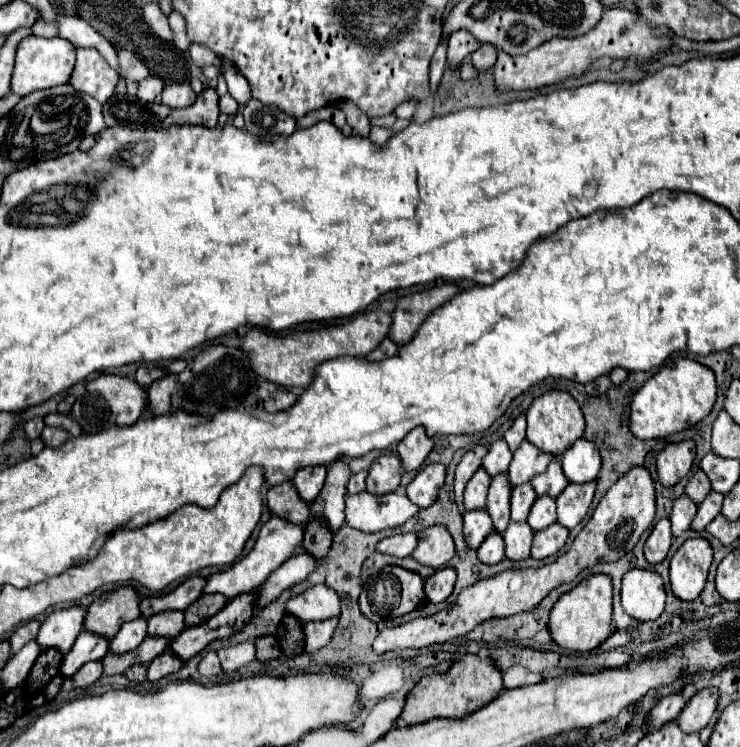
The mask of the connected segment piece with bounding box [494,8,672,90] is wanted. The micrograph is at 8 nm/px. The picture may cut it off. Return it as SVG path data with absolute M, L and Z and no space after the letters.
M606 8L600 22L586 32L586 36L578 36L572 40L548 40L546 44L540 44L538 48L530 50L528 54L522 56L510 56L502 50L498 50L498 60L496 60L496 84L504 90L528 90L528 88L540 88L546 84L554 84L572 76L580 76L586 72L586 68L596 60L596 58L626 58L626 60L640 60L646 62L656 54L662 54L668 50L672 44L672 38L656 38L652 34L652 24L644 22L638 18L638 14L632 14L630 10L624 8Z

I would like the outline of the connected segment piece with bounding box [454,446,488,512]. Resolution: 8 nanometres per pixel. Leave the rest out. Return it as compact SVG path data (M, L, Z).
M478 446L478 448L466 452L464 458L460 460L458 468L456 468L456 476L454 476L454 500L456 500L460 512L464 512L464 506L462 506L464 486L466 486L466 482L472 478L472 474L480 468L480 462L482 462L486 450L488 450L486 446Z

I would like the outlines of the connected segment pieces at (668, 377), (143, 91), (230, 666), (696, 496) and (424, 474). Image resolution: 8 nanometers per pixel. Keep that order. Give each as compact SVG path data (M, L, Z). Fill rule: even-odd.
M676 358L650 376L630 404L630 432L640 440L660 440L682 432L710 414L716 400L714 372L696 360Z
M148 76L144 80L140 80L140 88L138 88L138 98L142 102L154 102L154 98L162 92L164 82L156 76Z
M240 642L240 644L234 644L234 646L224 646L216 654L220 658L224 672L234 672L236 668L246 666L248 662L252 662L256 658L252 642Z
M696 470L696 472L692 474L692 478L688 480L688 484L686 484L686 494L688 494L696 504L700 504L710 490L712 490L710 480L708 480L708 476L704 476L702 470Z
M428 464L426 468L422 468L416 478L406 486L410 502L414 502L418 508L428 508L430 504L434 504L438 490L444 484L444 474L446 466L442 464Z

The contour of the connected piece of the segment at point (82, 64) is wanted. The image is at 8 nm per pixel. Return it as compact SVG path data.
M76 48L76 64L68 84L104 104L116 90L118 74L96 48Z

